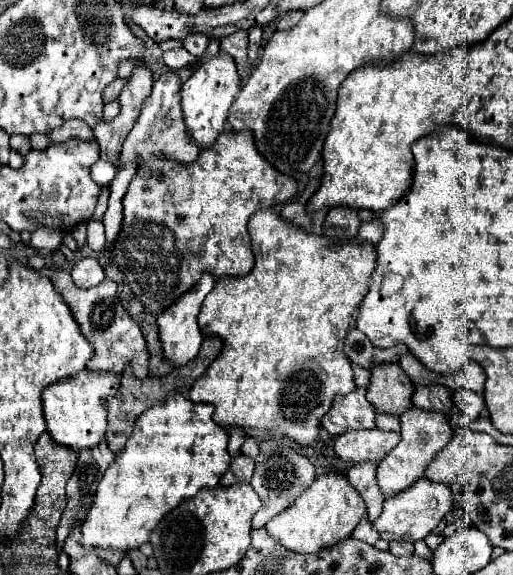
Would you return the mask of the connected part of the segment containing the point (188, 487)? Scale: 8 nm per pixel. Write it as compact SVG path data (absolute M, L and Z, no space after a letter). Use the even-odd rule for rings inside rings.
M173 391L165 403L151 405L147 411L141 413L123 451L115 455L113 465L107 467L97 485L93 505L81 525L83 545L97 549L121 549L125 553L129 549L141 547L149 541L149 533L155 529L165 513L177 507L183 499L193 497L199 489L215 487L219 483L219 477L227 471L227 465L231 463L231 455L227 451L229 435L221 425L213 421L211 415L213 405L193 403L181 391Z

